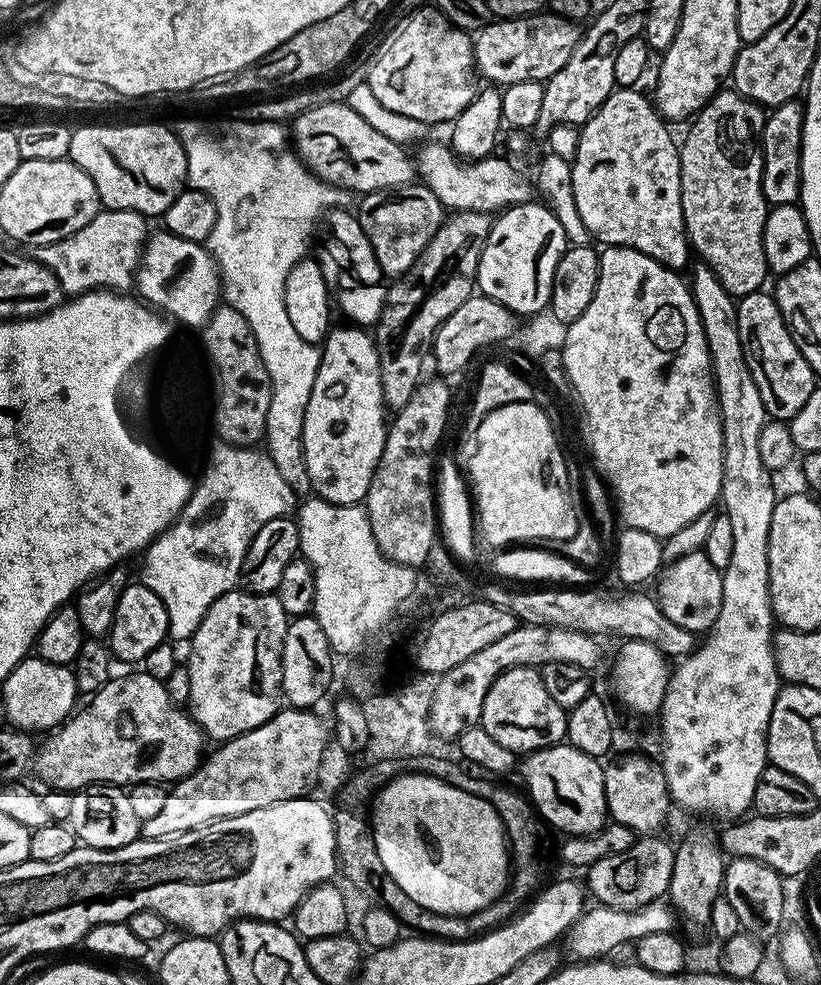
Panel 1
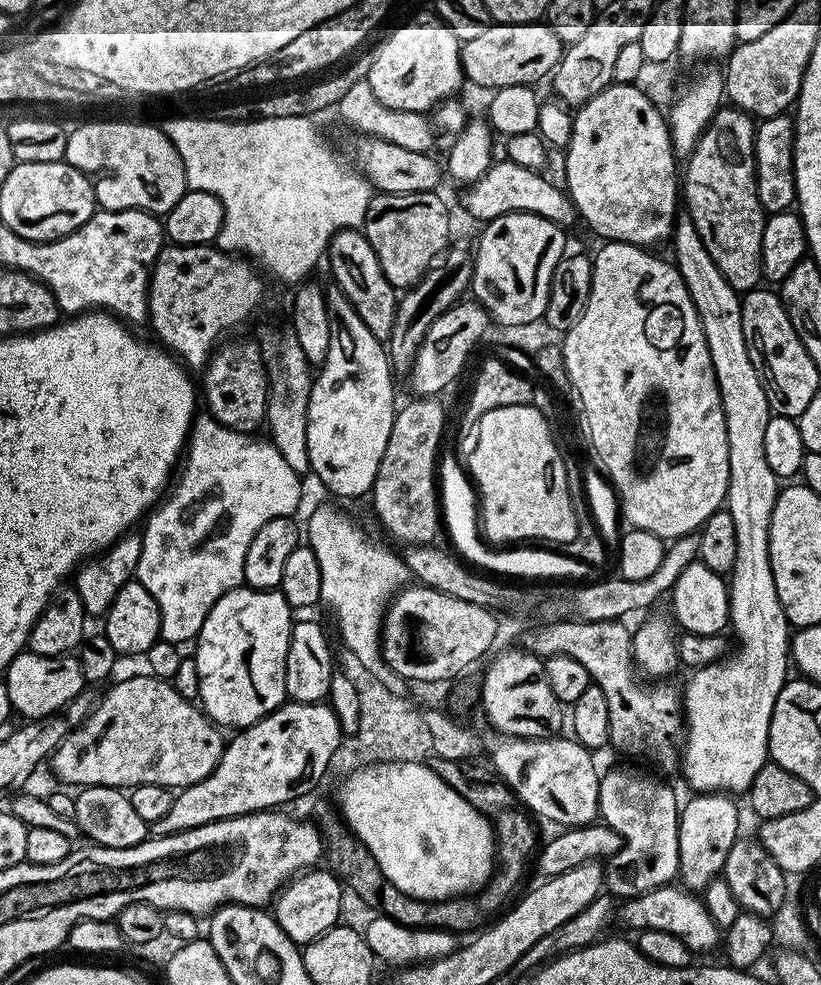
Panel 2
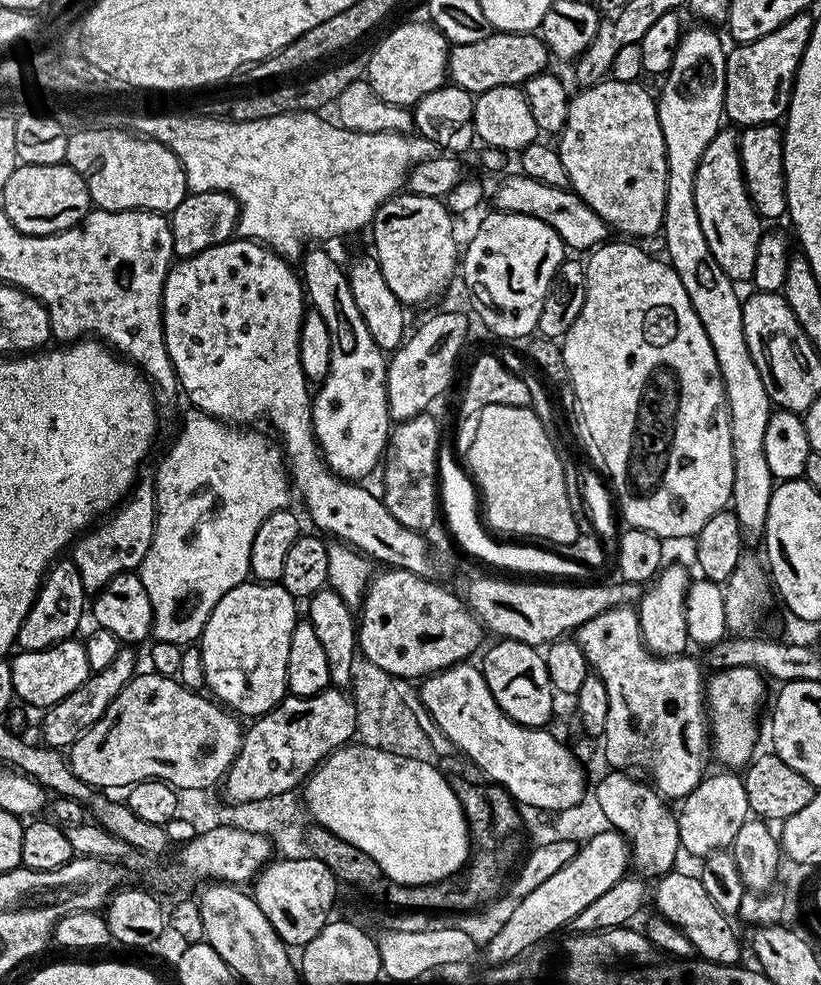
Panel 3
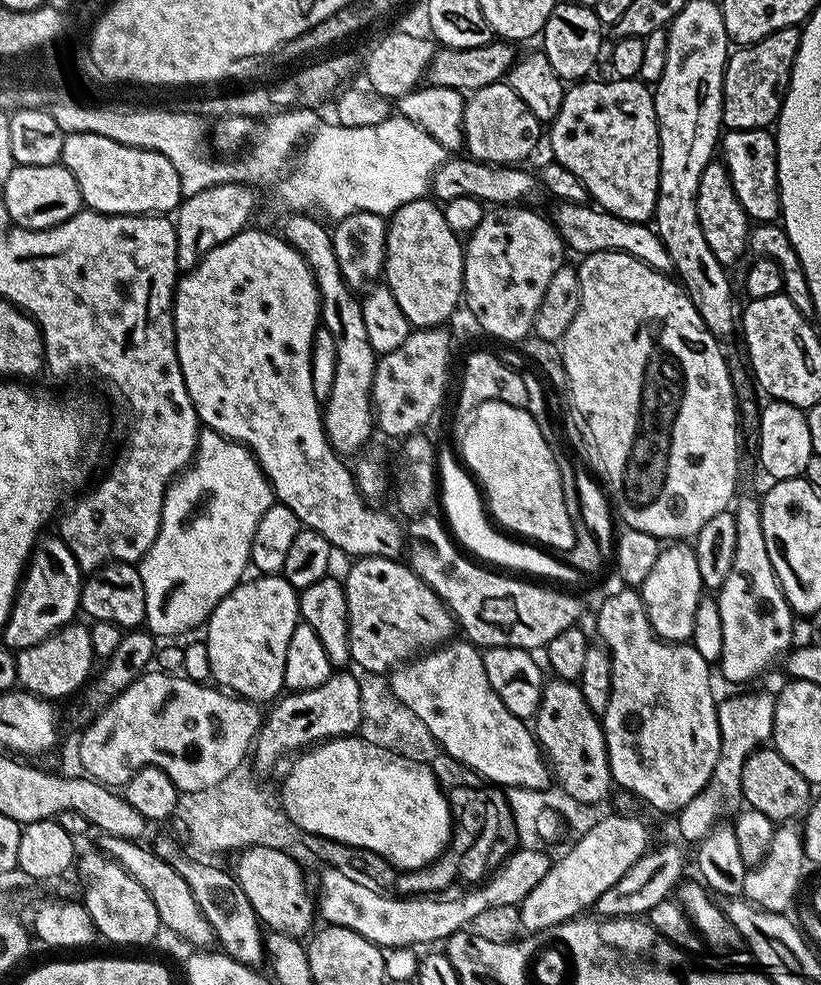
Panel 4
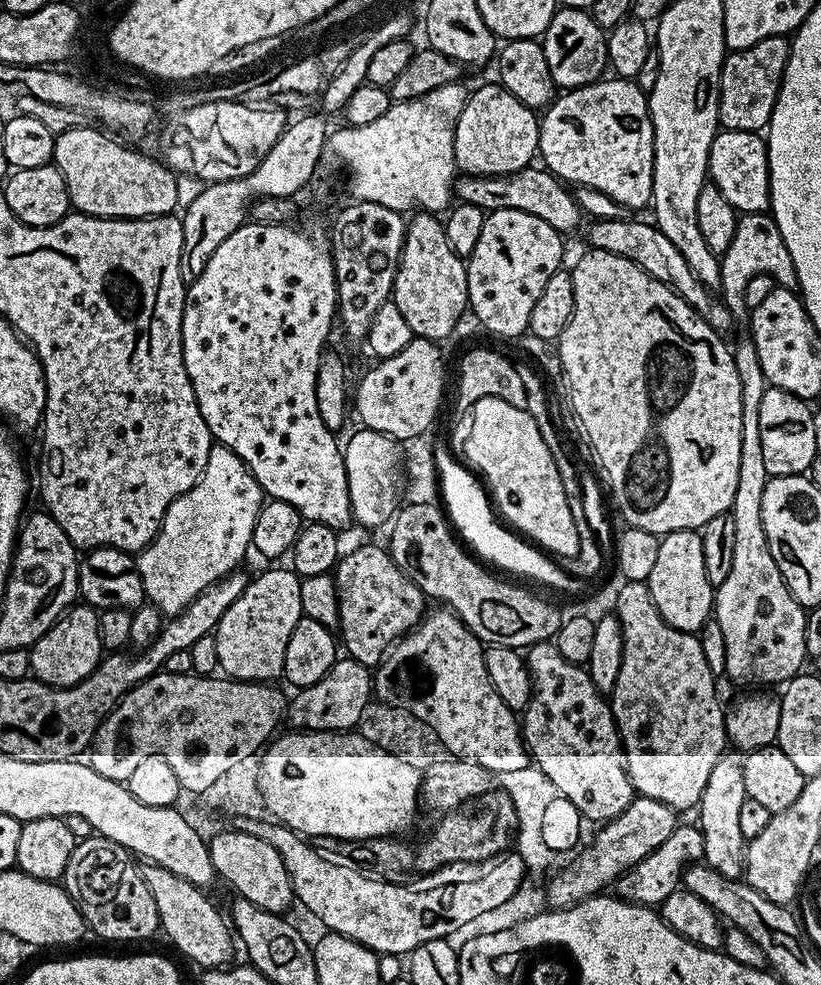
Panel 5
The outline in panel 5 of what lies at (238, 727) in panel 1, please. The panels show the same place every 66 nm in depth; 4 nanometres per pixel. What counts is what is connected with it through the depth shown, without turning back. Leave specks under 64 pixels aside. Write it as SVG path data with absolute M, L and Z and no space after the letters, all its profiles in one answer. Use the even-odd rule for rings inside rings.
M272 566L269 572L264 572L260 577L249 579L246 590L240 597L234 602L234 606L230 606L230 610L226 610L226 614L222 614L222 618L218 622L216 631L214 633L216 637L216 645L218 646L218 662L220 663L219 671L223 673L225 677L233 680L250 680L253 682L272 682L277 678L283 677L284 674L284 659L286 658L286 642L290 642L290 634L294 634L294 626L298 626L300 617L302 615L302 601L299 597L299 586L301 577L297 576L295 572L289 570L287 567L276 568L280 566Z

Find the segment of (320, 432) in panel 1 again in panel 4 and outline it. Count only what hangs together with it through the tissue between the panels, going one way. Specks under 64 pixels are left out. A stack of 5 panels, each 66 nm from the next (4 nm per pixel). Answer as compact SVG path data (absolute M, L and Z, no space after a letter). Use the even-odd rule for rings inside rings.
M299 210L287 211L280 222L279 231L284 240L298 250L304 261L311 266L319 288L321 323L330 330L334 337L334 346L337 347L338 370L334 372L334 386L330 389L328 399L322 404L324 429L333 450L338 454L359 453L364 448L363 444L374 433L372 383L378 356L366 335L360 300L342 278L334 255L331 233L326 226L324 228L314 219L316 218L313 215Z

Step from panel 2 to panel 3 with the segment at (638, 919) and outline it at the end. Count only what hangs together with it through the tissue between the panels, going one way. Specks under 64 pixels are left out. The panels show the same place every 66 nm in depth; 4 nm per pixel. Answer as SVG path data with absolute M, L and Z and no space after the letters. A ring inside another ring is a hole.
M671 870L659 877L654 884L654 904L655 911L666 922L674 922L690 942L694 942L696 956L701 960L706 960L710 964L731 964L739 965L740 960L740 936L736 933L733 921L718 906L714 906L714 901L710 894L706 894L706 886L702 886L699 875L688 872L678 872Z

